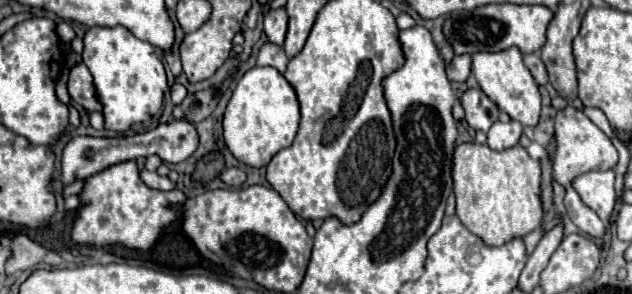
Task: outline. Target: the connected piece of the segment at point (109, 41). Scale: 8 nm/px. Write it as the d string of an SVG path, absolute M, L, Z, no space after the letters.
M124 26L90 28L84 36L82 60L94 76L108 130L124 132L134 122L144 122L160 110L168 84L164 66L154 54L154 46L150 42L136 38Z

